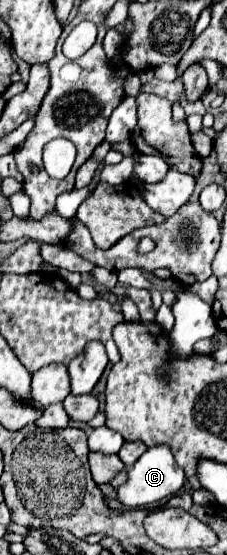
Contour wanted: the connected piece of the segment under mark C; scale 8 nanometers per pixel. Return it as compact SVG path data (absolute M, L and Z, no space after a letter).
M156 445L156 447L150 447L134 465L132 465L132 473L128 471L128 479L126 483L122 483L118 489L116 489L116 499L118 503L122 503L124 507L128 509L140 509L144 505L152 505L156 501L162 501L166 497L172 497L176 495L186 483L186 477L184 477L184 471L182 467L178 467L170 447L166 445Z

